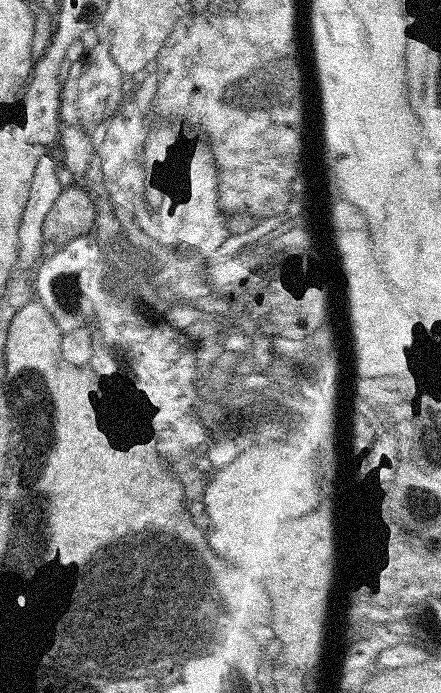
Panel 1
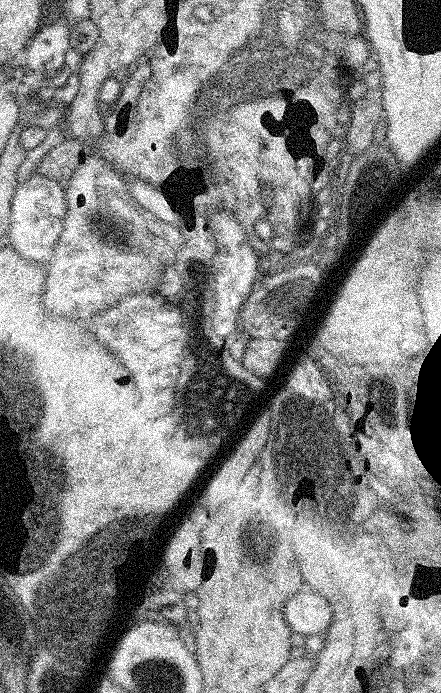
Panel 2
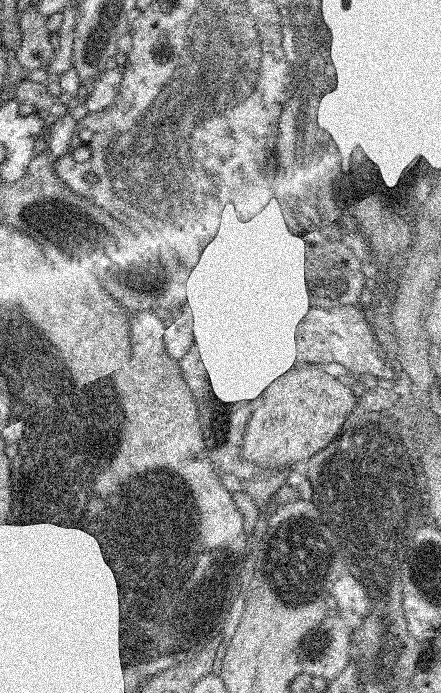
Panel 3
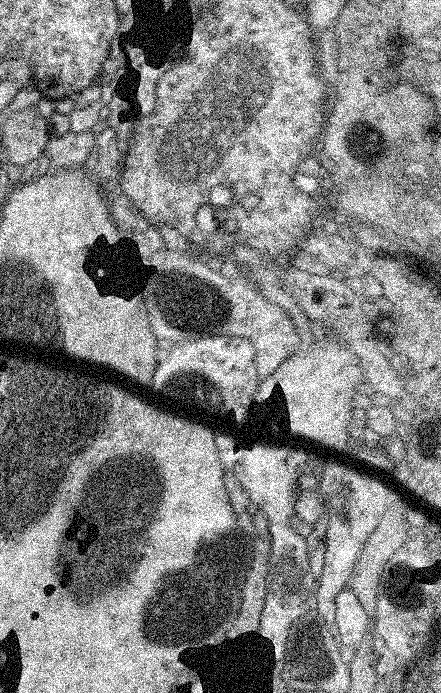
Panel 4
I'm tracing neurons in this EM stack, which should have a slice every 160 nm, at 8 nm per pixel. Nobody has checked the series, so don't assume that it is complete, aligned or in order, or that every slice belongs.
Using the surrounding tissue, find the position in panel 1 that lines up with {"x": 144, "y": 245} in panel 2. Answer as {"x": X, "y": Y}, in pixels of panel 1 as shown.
{"x": 142, "y": 279}

